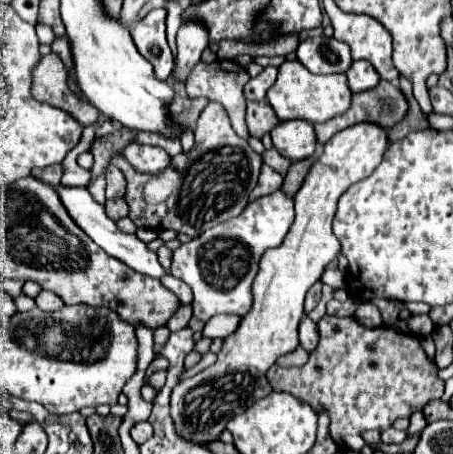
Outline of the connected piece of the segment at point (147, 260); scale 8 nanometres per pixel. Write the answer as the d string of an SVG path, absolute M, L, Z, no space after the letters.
M57 187L57 193L59 193L61 203L65 205L67 213L71 215L71 219L73 219L107 255L123 261L127 267L131 267L133 271L137 271L137 273L141 273L141 275L147 275L147 277L153 277L153 279L161 279L163 275L167 275L167 271L161 267L161 263L159 263L159 259L157 259L157 253L151 251L151 249L147 247L147 243L143 243L141 239L137 239L137 235L127 235L127 233L119 231L117 223L111 221L111 219L107 219L103 205L99 205L99 203L89 195L87 189L83 189L83 187Z

